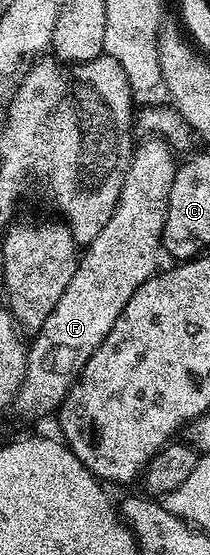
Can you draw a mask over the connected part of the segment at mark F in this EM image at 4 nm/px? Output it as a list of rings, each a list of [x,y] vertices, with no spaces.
[[[148,137],[148,140],[143,144],[141,142],[135,148],[128,175],[125,176],[124,187],[121,188],[121,197],[117,201],[112,218],[108,219],[108,223],[96,235],[96,239],[83,250],[76,274],[68,283],[68,288],[60,297],[59,303],[56,303],[52,315],[48,315],[48,323],[44,323],[44,327],[31,340],[34,342],[26,353],[26,374],[16,398],[16,410],[18,409],[20,416],[46,417],[57,410],[66,398],[75,377],[81,373],[88,359],[107,337],[129,299],[147,279],[157,272],[158,253],[161,254],[162,251],[164,221],[167,218],[168,198],[178,166],[178,159],[175,157],[177,157],[175,150],[159,137]]]

